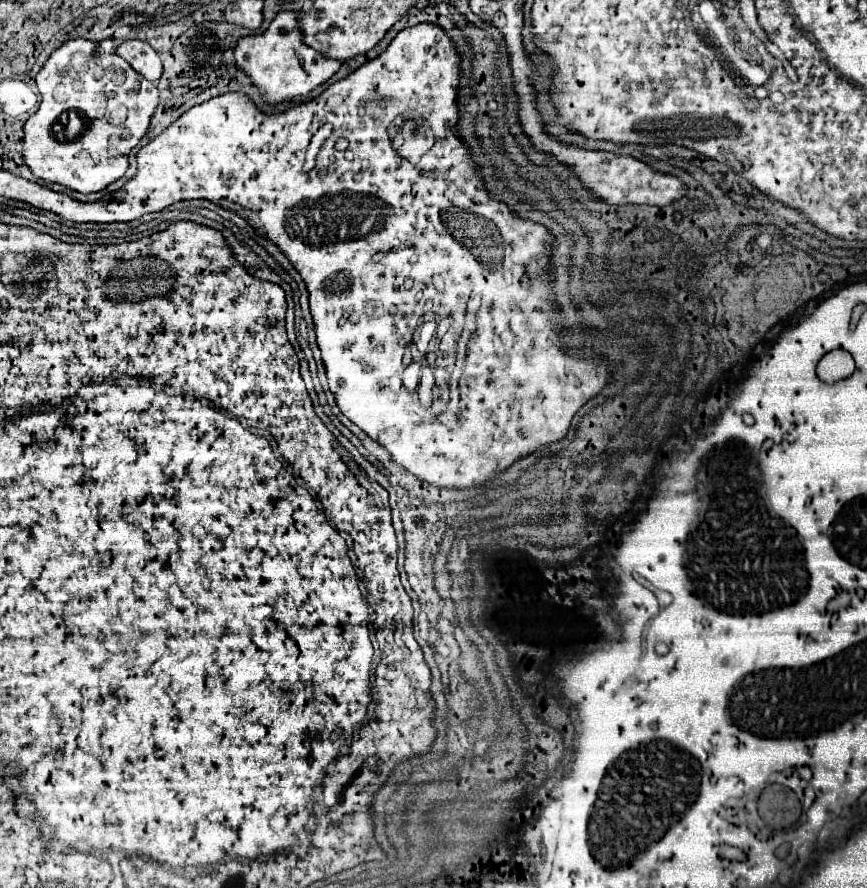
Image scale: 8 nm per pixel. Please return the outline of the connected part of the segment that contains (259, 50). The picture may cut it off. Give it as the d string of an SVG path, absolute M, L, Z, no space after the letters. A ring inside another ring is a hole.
M280 12L264 34L240 38L234 48L236 64L252 78L252 82L272 104L296 96L308 96L316 86L330 80L342 66L342 60L326 58L318 50L304 44L296 18L298 14L294 12Z

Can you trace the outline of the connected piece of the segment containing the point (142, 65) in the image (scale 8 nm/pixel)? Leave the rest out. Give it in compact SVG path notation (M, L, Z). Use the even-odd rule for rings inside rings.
M126 40L116 48L116 54L124 58L136 72L140 72L150 82L162 76L162 62L158 52L142 40Z

